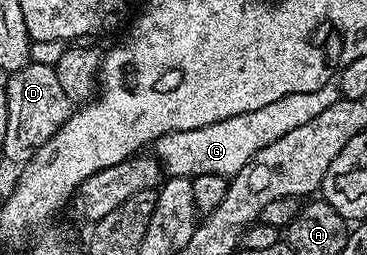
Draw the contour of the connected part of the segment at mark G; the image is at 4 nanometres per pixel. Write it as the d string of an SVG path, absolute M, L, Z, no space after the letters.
M333 82L324 84L319 90L287 94L287 98L279 98L279 102L270 102L268 106L259 106L259 110L244 112L211 126L199 126L195 130L158 136L155 141L155 155L170 177L192 178L201 174L215 174L232 178L239 170L243 170L243 166L247 166L255 153L263 150L263 146L271 146L275 138L283 138L283 134L311 122L315 114L323 114L323 110L327 110L327 106L331 106L338 98L339 88Z

